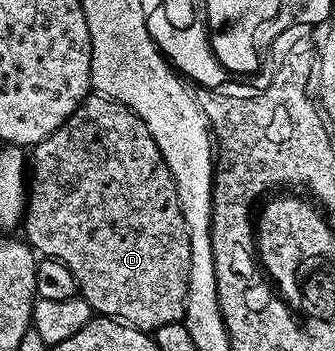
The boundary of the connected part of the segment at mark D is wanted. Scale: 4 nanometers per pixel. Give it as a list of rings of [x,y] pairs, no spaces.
[[[86,97],[85,101],[77,107],[77,111],[53,135],[43,139],[38,146],[32,147],[31,178],[33,174],[33,183],[30,186],[28,183],[27,186],[27,213],[23,218],[26,234],[24,237],[38,255],[57,259],[73,273],[80,297],[89,303],[90,311],[136,326],[138,330],[153,332],[163,324],[180,322],[185,316],[185,297],[191,272],[191,244],[179,204],[177,185],[145,121],[138,114],[133,113],[128,106],[114,102],[111,98],[93,97]]]

